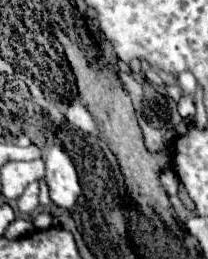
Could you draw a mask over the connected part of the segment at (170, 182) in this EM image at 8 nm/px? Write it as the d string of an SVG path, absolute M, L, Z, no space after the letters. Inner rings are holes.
M169 165L168 168L161 173L160 180L169 195L177 194L180 182L173 167Z

